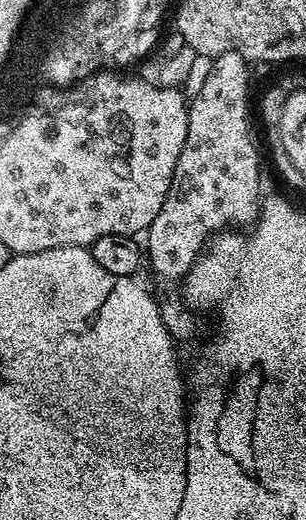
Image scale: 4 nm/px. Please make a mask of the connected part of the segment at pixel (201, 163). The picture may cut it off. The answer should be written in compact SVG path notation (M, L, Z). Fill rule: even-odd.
M231 50L225 54L219 54L217 58L212 59L212 67L210 72L206 74L206 80L203 81L202 88L198 94L190 98L188 104L188 123L186 124L186 144L182 144L182 152L178 156L178 164L174 164L174 176L170 188L166 192L166 200L162 200L162 208L158 208L158 216L154 216L154 220L148 226L146 237L148 237L148 246L146 242L146 262L152 265L152 270L164 282L179 283L184 275L188 273L188 269L196 262L196 257L200 251L204 249L206 243L217 232L223 232L229 228L243 227L243 222L253 217L257 213L258 207L262 201L262 193L260 194L260 154L256 151L256 142L252 139L252 118L248 115L248 88L250 81L248 79L249 62L242 56L238 56L238 52Z

